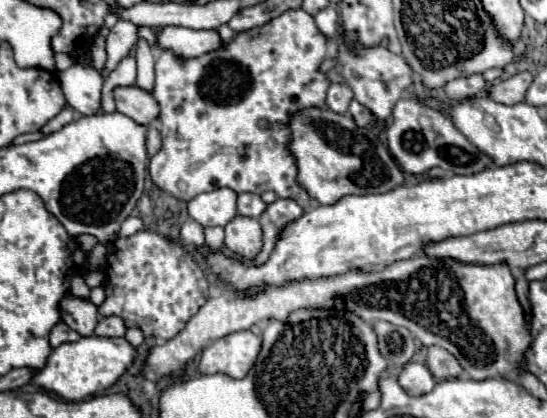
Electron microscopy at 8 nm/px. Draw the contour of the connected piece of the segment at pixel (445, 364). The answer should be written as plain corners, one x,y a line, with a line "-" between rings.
431,346
429,354
427,354
427,366
431,370
431,374
437,380
447,380
447,378
463,378
465,372
461,368
461,364
457,362
457,358
453,354
449,354
447,350
439,348
439,346

